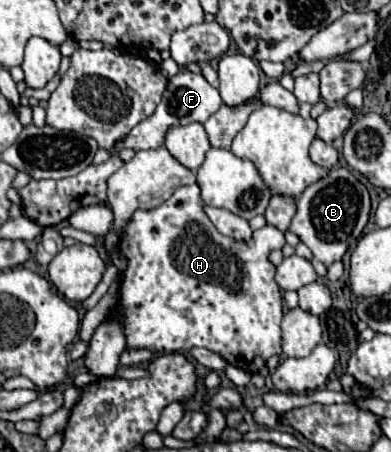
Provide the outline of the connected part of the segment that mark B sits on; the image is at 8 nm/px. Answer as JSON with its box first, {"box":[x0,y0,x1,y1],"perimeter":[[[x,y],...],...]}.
{"box":[289,168,371,276],"perimeter":[[[333,168],[327,178],[311,184],[297,198],[297,212],[289,230],[297,234],[301,242],[313,252],[311,264],[319,276],[325,276],[327,268],[343,258],[349,244],[361,238],[361,232],[369,218],[369,210],[371,198],[367,188],[347,168]]]}

